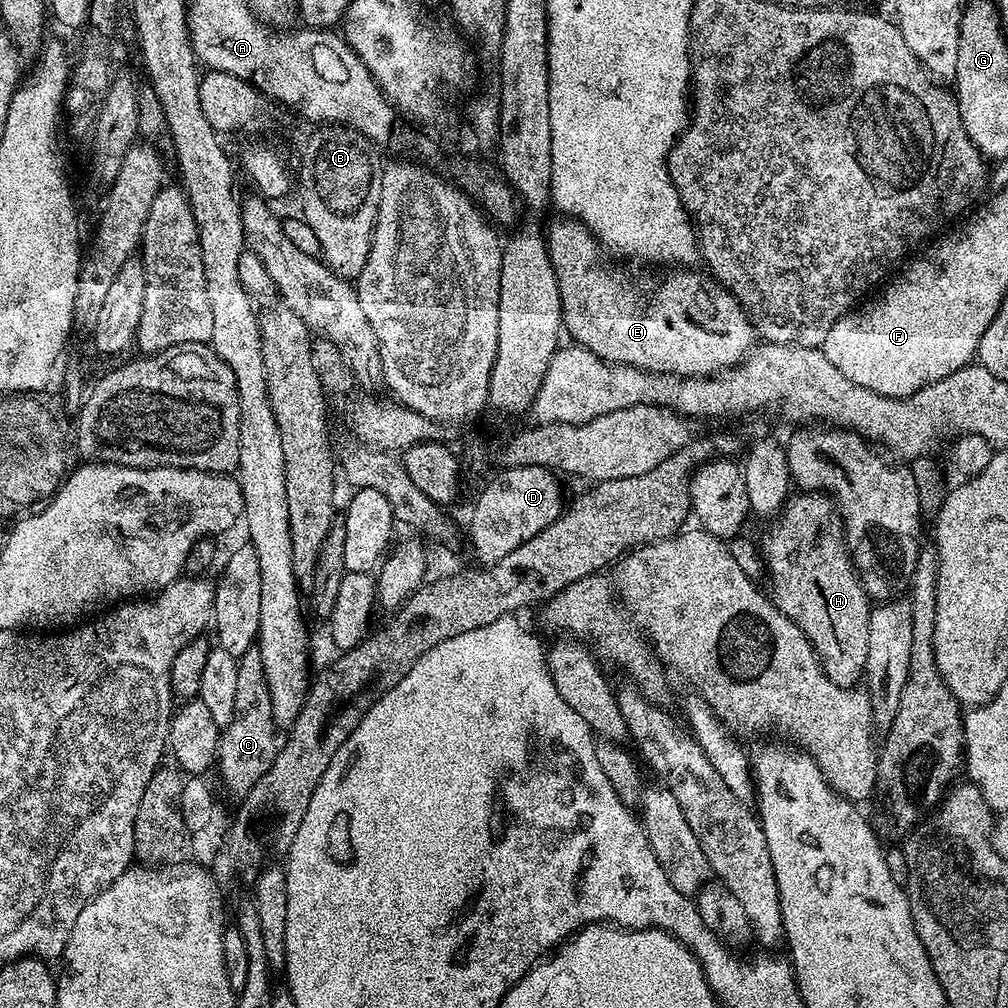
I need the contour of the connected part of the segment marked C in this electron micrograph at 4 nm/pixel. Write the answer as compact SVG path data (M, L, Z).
M253 646L246 650L246 654L239 656L236 664L233 720L219 737L218 768L220 766L220 776L224 779L225 786L236 798L243 798L274 762L278 751L278 725L274 718L274 706L270 702L270 690L266 686L266 670L262 670L259 647Z

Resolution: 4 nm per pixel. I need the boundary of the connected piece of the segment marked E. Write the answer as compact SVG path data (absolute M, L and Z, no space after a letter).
M556 218L549 228L546 228L546 243L548 245L548 257L554 266L554 274L558 278L558 290L560 291L560 319L565 333L573 336L579 347L590 350L599 360L606 360L609 364L624 364L628 368L641 368L643 372L665 372L671 376L715 376L716 373L732 368L739 364L749 352L753 351L758 340L758 333L752 327L752 319L744 311L744 307L728 293L726 288L717 286L711 279L703 280L696 270L672 270L668 277L661 282L660 288L656 288L647 296L644 292L636 292L636 288L624 276L615 276L610 269L604 265L600 257L601 245L595 236L584 227L583 224L571 218Z

